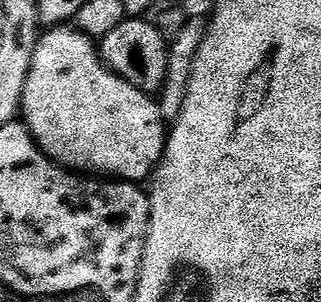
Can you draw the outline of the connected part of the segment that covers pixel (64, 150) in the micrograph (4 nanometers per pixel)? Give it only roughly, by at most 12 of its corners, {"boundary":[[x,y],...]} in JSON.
{"boundary":[[76,27],[40,34],[19,113],[81,175],[141,183],[160,104]]}

